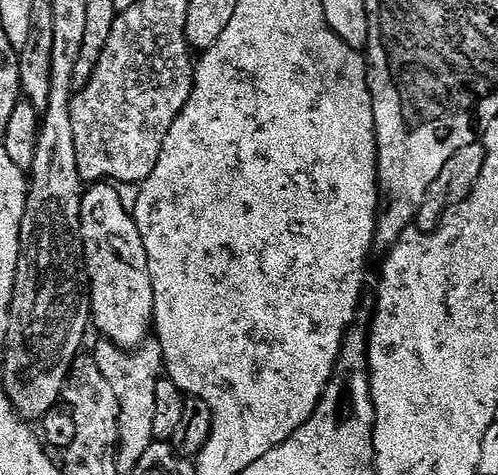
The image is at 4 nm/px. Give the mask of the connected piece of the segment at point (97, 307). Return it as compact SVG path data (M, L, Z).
M97 182L93 188L84 193L81 197L81 245L85 248L85 270L87 273L87 287L89 290L89 310L91 313L91 324L94 329L101 331L100 335L109 340L112 344L118 344L121 348L132 350L141 347L150 339L153 328L153 307L155 306L155 294L151 286L151 274L149 273L149 263L147 262L147 250L143 246L143 238L139 234L139 226L133 220L132 211L121 201L121 196L116 192L118 189L109 182Z

